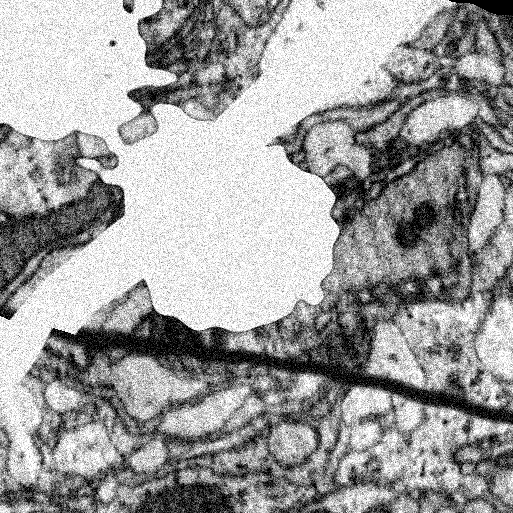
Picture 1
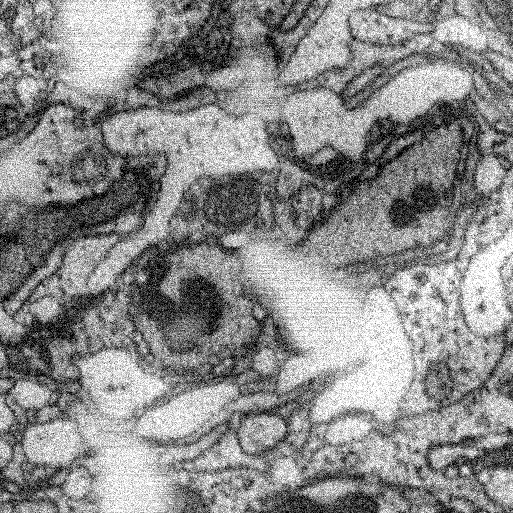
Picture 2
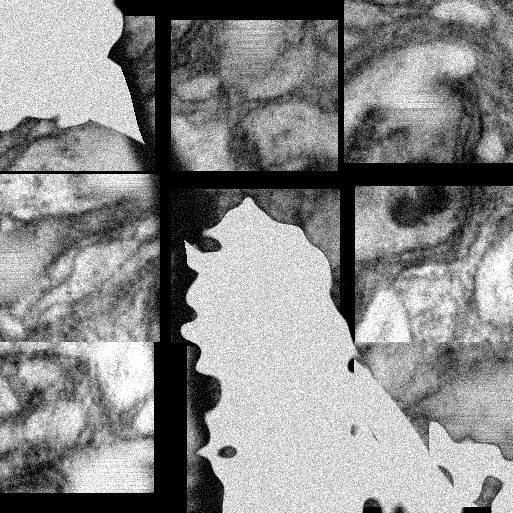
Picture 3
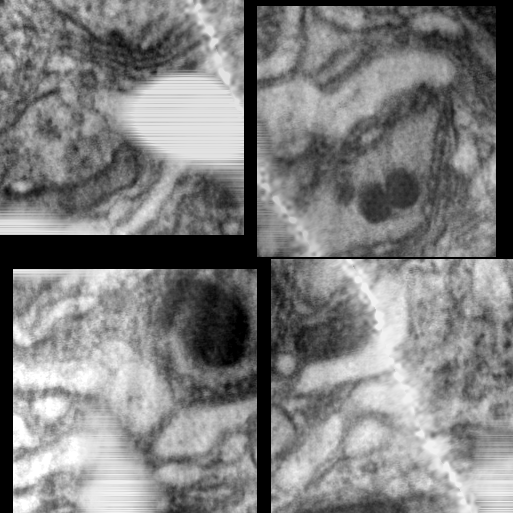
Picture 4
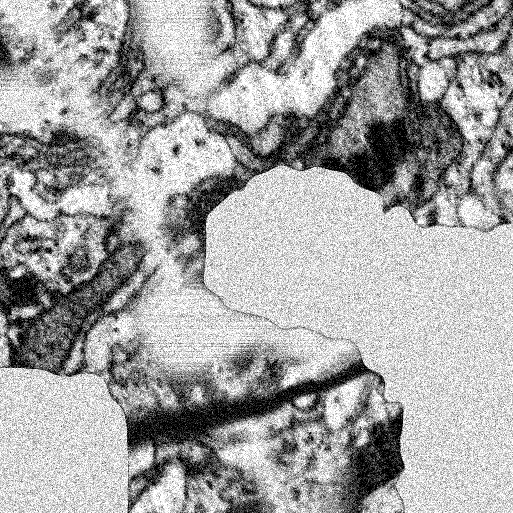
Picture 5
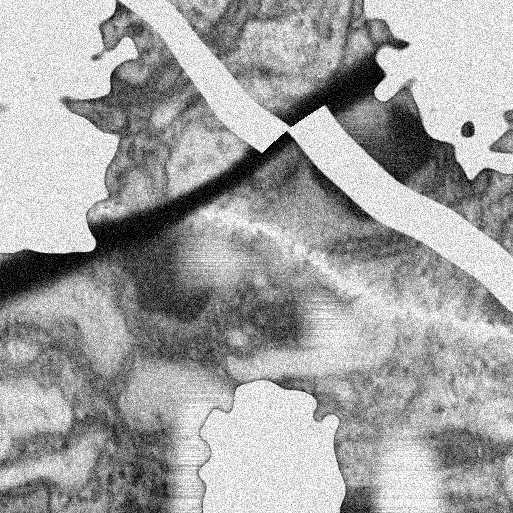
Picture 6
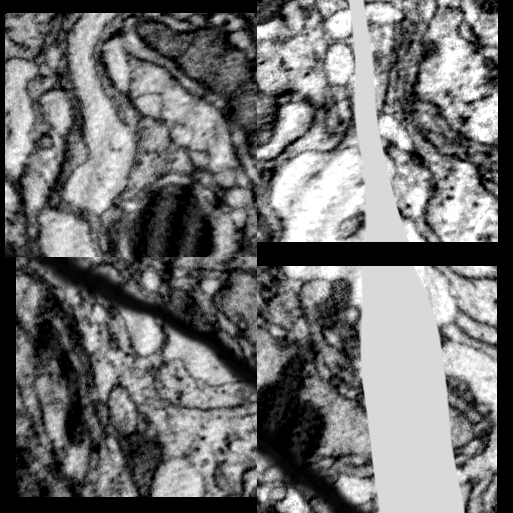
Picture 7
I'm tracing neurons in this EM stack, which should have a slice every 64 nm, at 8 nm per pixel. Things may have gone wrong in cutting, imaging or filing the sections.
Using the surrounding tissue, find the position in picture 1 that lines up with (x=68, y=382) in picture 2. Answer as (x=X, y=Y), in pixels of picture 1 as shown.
(x=98, y=379)

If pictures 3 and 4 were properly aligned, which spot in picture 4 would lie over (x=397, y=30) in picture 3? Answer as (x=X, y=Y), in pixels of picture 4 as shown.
(x=381, y=39)

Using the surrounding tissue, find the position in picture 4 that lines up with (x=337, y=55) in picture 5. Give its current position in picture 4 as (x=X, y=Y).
(x=385, y=89)

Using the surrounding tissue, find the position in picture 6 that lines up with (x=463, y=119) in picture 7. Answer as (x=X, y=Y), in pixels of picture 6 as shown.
(x=196, y=15)

